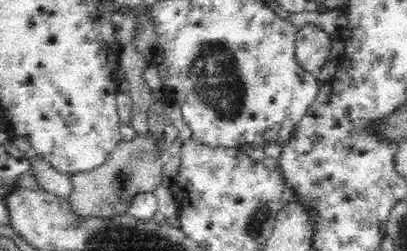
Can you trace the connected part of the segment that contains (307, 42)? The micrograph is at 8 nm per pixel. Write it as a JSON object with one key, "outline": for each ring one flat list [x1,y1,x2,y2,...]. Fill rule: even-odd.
{"outline":[[306,24,296,37,296,55,304,69,316,76,332,53,332,37,319,25]]}

